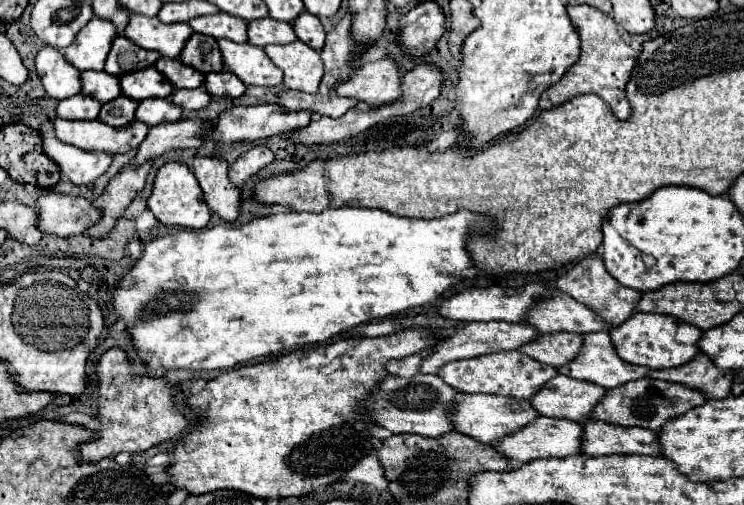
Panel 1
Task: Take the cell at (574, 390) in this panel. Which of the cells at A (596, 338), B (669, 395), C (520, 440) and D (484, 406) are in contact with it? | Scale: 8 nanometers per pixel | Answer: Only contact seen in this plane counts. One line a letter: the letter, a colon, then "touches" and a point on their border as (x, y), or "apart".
A: touches (583, 379)
B: touches (598, 403)
C: touches (562, 419)
D: touches (534, 408)

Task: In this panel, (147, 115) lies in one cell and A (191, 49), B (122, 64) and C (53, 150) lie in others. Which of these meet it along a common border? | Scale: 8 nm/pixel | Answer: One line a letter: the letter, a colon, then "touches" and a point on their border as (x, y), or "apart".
A: apart
B: apart
C: apart

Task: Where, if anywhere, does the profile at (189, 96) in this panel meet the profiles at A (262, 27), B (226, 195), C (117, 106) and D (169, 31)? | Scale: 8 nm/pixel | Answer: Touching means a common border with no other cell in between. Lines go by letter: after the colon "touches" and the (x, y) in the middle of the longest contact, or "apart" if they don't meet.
A: apart
B: apart
C: apart
D: apart

